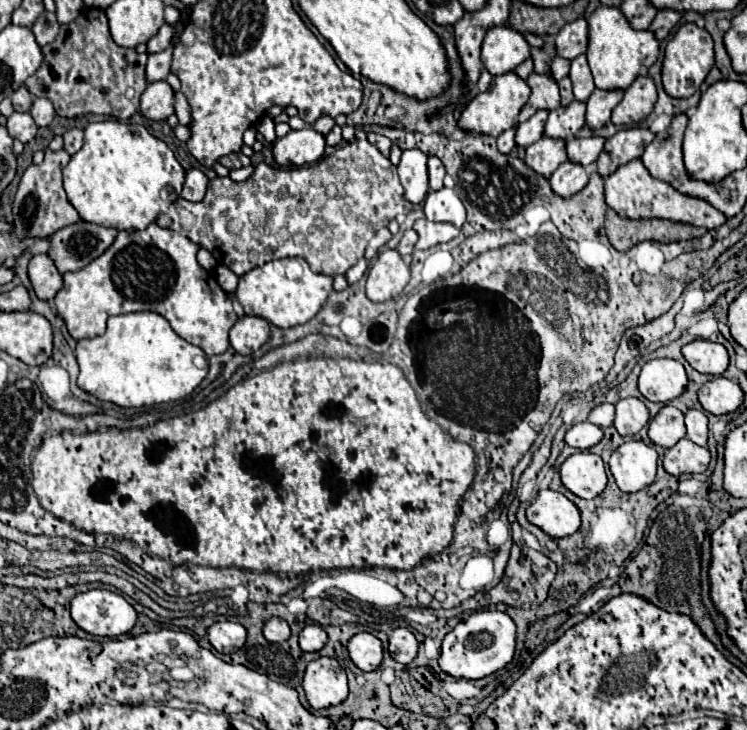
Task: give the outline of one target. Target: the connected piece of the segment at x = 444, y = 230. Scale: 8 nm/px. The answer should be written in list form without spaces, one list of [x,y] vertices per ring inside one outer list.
[[[420,218],[414,222],[414,230],[418,232],[418,242],[416,242],[416,250],[426,250],[430,246],[442,244],[442,242],[450,242],[454,240],[460,230],[454,228],[454,224],[446,224],[446,222],[430,222],[426,218]]]

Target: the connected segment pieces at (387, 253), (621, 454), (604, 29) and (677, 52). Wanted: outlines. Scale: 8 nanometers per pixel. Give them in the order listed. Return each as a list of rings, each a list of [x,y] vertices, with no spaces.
[[[386,248],[372,264],[366,280],[366,296],[372,302],[396,298],[410,280],[410,266],[402,260],[398,250]]]
[[[628,440],[618,446],[610,460],[610,472],[622,492],[638,492],[654,482],[658,454],[644,442]]]
[[[600,6],[588,18],[590,42],[588,42],[588,64],[594,76],[596,88],[628,88],[642,70],[652,66],[660,52],[660,42],[650,30],[634,30],[618,6]]]
[[[682,24],[678,32],[670,38],[664,54],[664,64],[662,64],[662,84],[664,90],[672,98],[690,98],[692,94],[698,92],[700,84],[708,76],[710,68],[714,66],[714,42],[712,36],[704,30],[698,28],[696,24]]]

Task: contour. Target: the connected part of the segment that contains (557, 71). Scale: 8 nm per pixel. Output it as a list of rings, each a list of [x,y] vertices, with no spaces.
[[[560,56],[552,60],[552,76],[556,80],[562,80],[564,76],[568,76],[568,72],[570,72],[570,62],[568,60],[562,60]]]

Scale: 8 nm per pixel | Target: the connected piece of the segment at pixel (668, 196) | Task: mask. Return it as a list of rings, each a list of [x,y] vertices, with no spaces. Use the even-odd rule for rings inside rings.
[[[640,158],[630,160],[628,164],[612,172],[604,182],[604,190],[606,190],[606,204],[622,218],[630,218],[630,220],[666,218],[674,222],[686,222],[692,226],[704,226],[708,230],[714,230],[726,222],[726,216],[722,216],[722,212],[718,212],[712,204],[706,204],[706,200],[686,196],[674,190],[670,184],[650,176],[650,172],[646,172],[646,166],[642,164]]]

